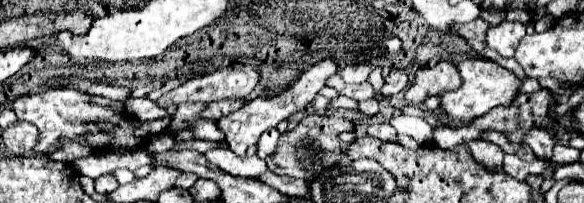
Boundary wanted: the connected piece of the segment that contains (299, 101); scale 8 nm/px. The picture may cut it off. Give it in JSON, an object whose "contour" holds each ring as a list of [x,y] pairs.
{"contour":[[[325,58],[317,64],[313,64],[309,70],[305,70],[297,84],[293,84],[293,88],[281,92],[281,96],[275,96],[273,100],[265,100],[263,96],[255,98],[255,100],[249,100],[245,102],[245,108],[229,114],[229,116],[223,116],[219,122],[217,122],[217,128],[225,134],[225,140],[229,140],[229,146],[235,154],[246,154],[247,148],[257,144],[259,136],[269,130],[269,128],[275,128],[281,120],[287,120],[293,112],[297,110],[303,110],[305,106],[309,106],[309,102],[315,98],[315,94],[325,86],[325,80],[335,74],[339,68],[339,64],[333,60],[333,58]]]}

